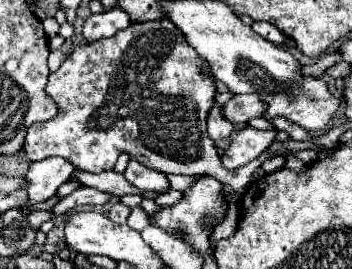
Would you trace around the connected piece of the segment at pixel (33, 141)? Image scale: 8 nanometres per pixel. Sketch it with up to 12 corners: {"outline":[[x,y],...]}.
{"outline":[[169,21],[77,45],[49,75],[59,113],[29,161],[89,173],[127,153],[235,194],[231,236],[265,150],[221,167],[215,81]]}

